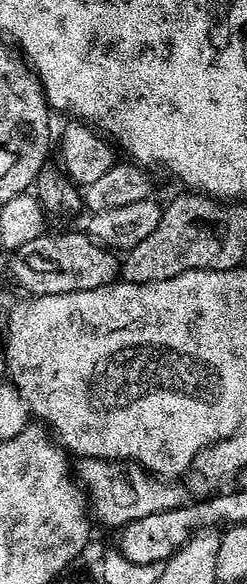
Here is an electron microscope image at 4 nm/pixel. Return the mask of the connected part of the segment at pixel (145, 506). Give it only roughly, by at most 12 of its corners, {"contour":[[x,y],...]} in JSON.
{"contour":[[84,458],[96,522],[121,529],[186,504],[187,491],[144,468]]}

